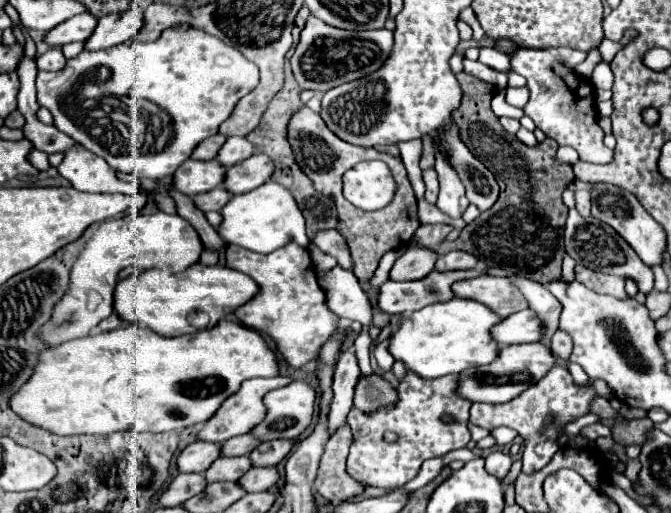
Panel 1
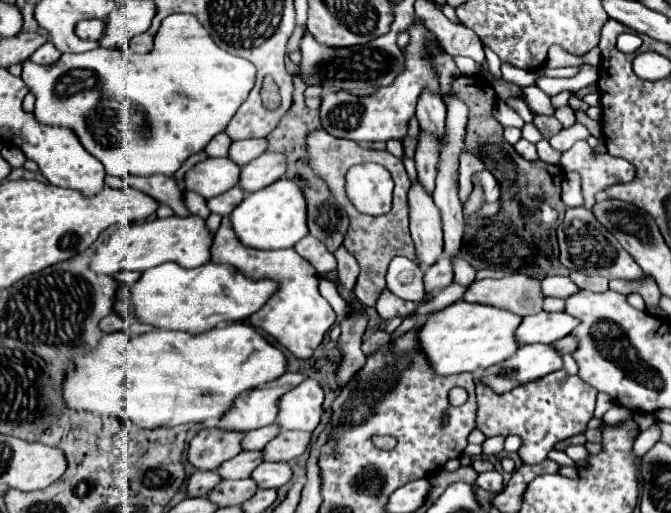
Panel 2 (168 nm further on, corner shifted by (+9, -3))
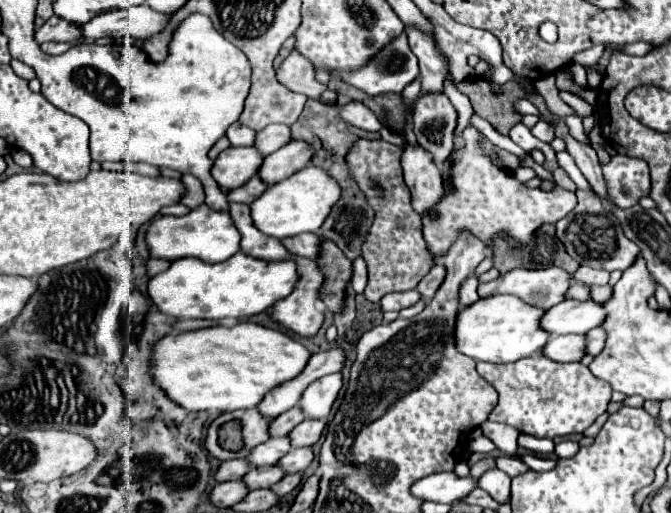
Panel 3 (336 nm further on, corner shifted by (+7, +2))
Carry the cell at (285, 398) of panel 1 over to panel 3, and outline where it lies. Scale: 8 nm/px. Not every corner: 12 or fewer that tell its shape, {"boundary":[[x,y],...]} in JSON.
{"boundary":[[341,373],[305,389],[299,407],[311,419],[327,419],[343,387]]}

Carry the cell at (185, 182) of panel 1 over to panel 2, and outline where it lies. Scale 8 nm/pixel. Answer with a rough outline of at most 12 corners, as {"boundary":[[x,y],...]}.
{"boundary":[[207,158],[185,172],[185,190],[213,198],[233,188],[239,166]]}

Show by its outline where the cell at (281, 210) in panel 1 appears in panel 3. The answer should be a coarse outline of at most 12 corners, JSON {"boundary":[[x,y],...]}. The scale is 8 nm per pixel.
{"boundary":[[309,165],[251,203],[265,235],[315,233],[341,187]]}

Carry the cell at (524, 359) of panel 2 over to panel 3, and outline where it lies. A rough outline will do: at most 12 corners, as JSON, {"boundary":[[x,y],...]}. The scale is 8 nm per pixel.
{"boundary":[[553,335],[543,353],[553,361],[581,361],[585,335]]}

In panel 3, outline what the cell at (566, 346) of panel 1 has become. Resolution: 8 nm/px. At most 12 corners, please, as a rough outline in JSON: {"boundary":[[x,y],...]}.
{"boundary":[[601,327],[587,333],[587,353],[601,353],[605,331]]}

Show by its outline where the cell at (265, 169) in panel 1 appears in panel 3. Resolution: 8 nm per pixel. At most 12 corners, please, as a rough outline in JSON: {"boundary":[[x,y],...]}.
{"boundary":[[289,141],[265,157],[259,177],[279,183],[307,167],[313,147]]}

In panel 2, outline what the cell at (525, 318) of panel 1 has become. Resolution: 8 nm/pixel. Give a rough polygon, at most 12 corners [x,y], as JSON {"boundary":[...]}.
{"boundary":[[565,312],[525,316],[519,344],[551,344],[579,324]]}

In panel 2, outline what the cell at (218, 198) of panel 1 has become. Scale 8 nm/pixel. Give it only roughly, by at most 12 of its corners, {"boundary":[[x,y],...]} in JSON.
{"boundary":[[239,186],[207,200],[213,214],[229,216],[243,200]]}

